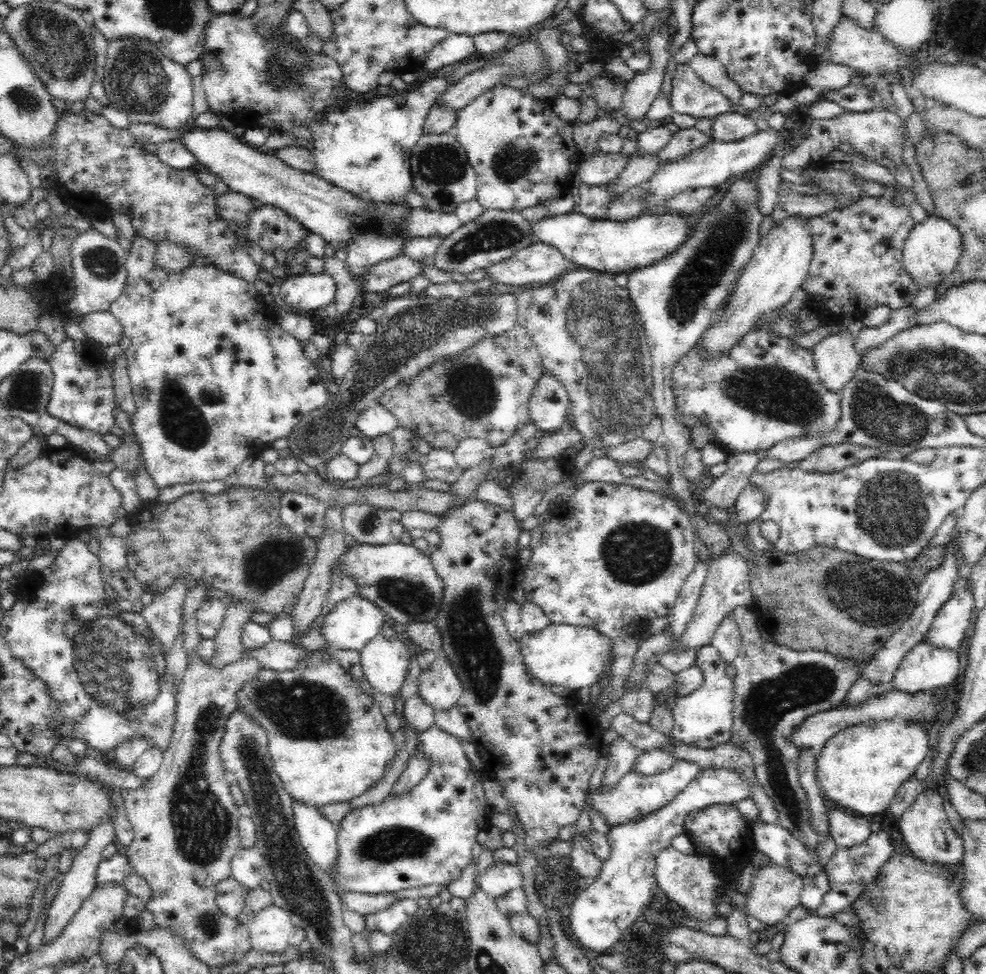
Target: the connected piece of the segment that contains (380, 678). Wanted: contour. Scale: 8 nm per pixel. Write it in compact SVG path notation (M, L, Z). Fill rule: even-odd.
M376 634L359 652L367 681L378 694L399 694L410 665L411 652L405 640L388 640Z

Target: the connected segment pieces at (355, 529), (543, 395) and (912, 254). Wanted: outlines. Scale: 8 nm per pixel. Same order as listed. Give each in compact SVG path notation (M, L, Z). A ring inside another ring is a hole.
M354 503L343 508L341 519L346 534L357 543L382 545L395 542L388 511L368 504Z
M544 373L529 402L530 421L539 433L551 434L566 422L570 399L557 380Z
M936 214L929 216L924 222L915 224L906 238L903 250L903 265L918 290L938 286L958 264L963 252L963 243L958 229L944 218Z

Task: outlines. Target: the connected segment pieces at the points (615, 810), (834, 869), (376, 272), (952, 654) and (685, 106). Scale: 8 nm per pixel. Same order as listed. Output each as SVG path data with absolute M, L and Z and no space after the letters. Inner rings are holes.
M682 759L675 760L668 770L652 776L644 776L632 770L622 776L616 786L612 786L612 788L600 786L592 794L587 793L584 804L586 803L588 808L596 810L606 820L606 824L610 828L623 825L630 820L636 820L638 816L646 816L646 814L656 812L656 810L660 810L660 808L672 802L674 797L680 794L700 771L700 765L697 762Z
M887 832L870 833L860 844L848 848L836 849L830 861L825 865L825 874L829 882L829 891L815 912L824 917L832 917L834 912L848 908L863 896L865 888L879 875L880 868L889 862L894 851L890 835Z
M398 255L390 260L383 260L367 272L365 291L385 292L390 286L410 281L411 278L421 273L422 264L422 261L414 261L404 255Z
M924 638L896 669L894 686L908 694L958 684L962 675L956 651L938 648Z
M689 64L676 65L671 92L671 104L675 113L692 116L695 120L714 119L736 107L717 88L700 80Z

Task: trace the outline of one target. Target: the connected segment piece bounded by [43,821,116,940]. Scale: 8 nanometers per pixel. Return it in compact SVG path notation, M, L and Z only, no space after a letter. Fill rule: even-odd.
M104 821L100 823L90 834L88 842L85 847L77 853L73 858L73 864L69 871L64 874L60 887L51 902L51 905L47 908L47 918L43 930L43 940L52 940L56 938L62 928L70 922L70 919L74 916L74 913L82 906L82 903L92 894L94 888L94 876L96 876L96 869L98 864L103 860L101 852L103 848L116 842L114 832L114 822Z

